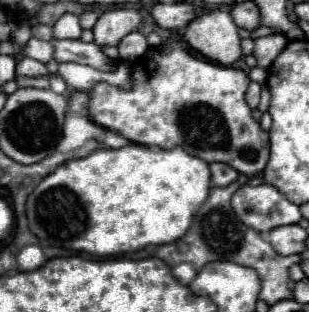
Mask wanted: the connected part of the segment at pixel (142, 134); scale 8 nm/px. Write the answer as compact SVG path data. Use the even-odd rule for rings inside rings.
M174 41L170 45L148 49L146 55L134 63L132 79L134 87L130 91L122 91L108 83L94 85L94 89L90 91L88 113L96 125L118 131L126 139L140 145L158 145L162 149L182 147L188 155L200 157L206 163L226 163L248 177L254 177L264 171L270 159L270 141L268 133L260 129L260 123L254 121L252 111L244 101L244 93L250 85L250 79L244 71L222 67L212 61L202 61L182 41Z

